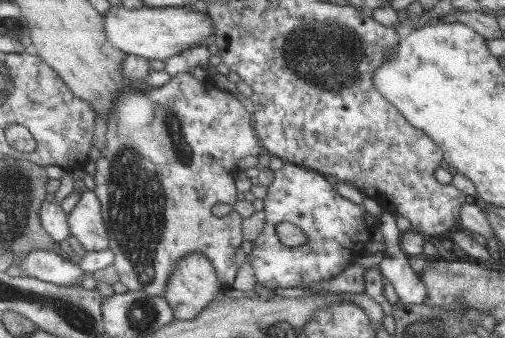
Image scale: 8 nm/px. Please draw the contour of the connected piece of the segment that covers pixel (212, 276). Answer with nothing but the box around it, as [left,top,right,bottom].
[166,252,226,320]

